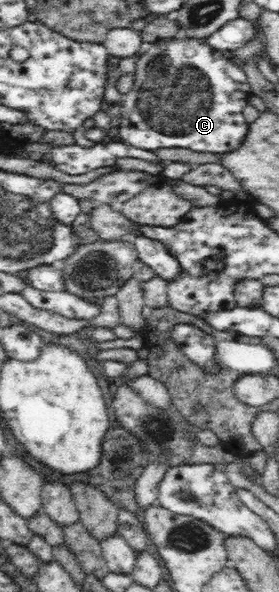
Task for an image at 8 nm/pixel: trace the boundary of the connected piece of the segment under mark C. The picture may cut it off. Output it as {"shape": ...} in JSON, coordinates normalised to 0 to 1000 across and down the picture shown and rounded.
{"shape":[[[631,63],[513,76],[487,101],[480,145],[437,162],[423,230],[444,242],[516,253],[656,250],[713,258],[806,258],[846,253],[882,233],[889,208],[867,186],[903,160],[878,120],[821,96],[699,64]]]}

